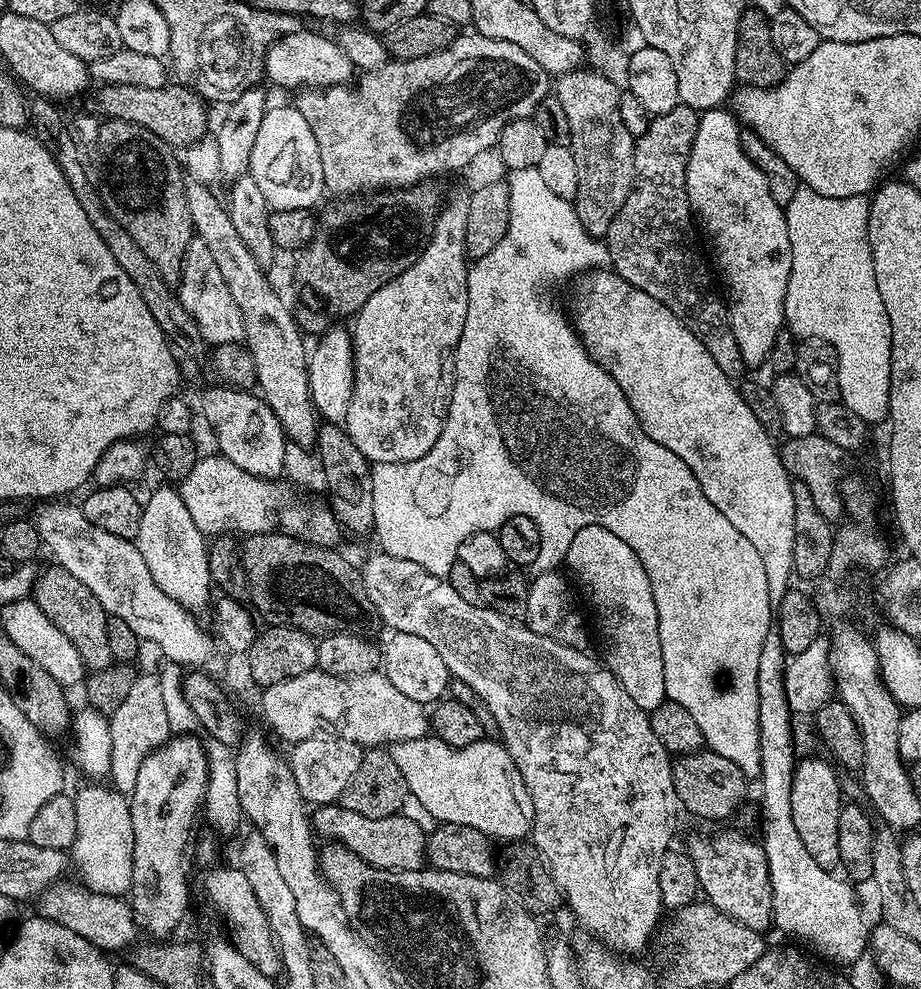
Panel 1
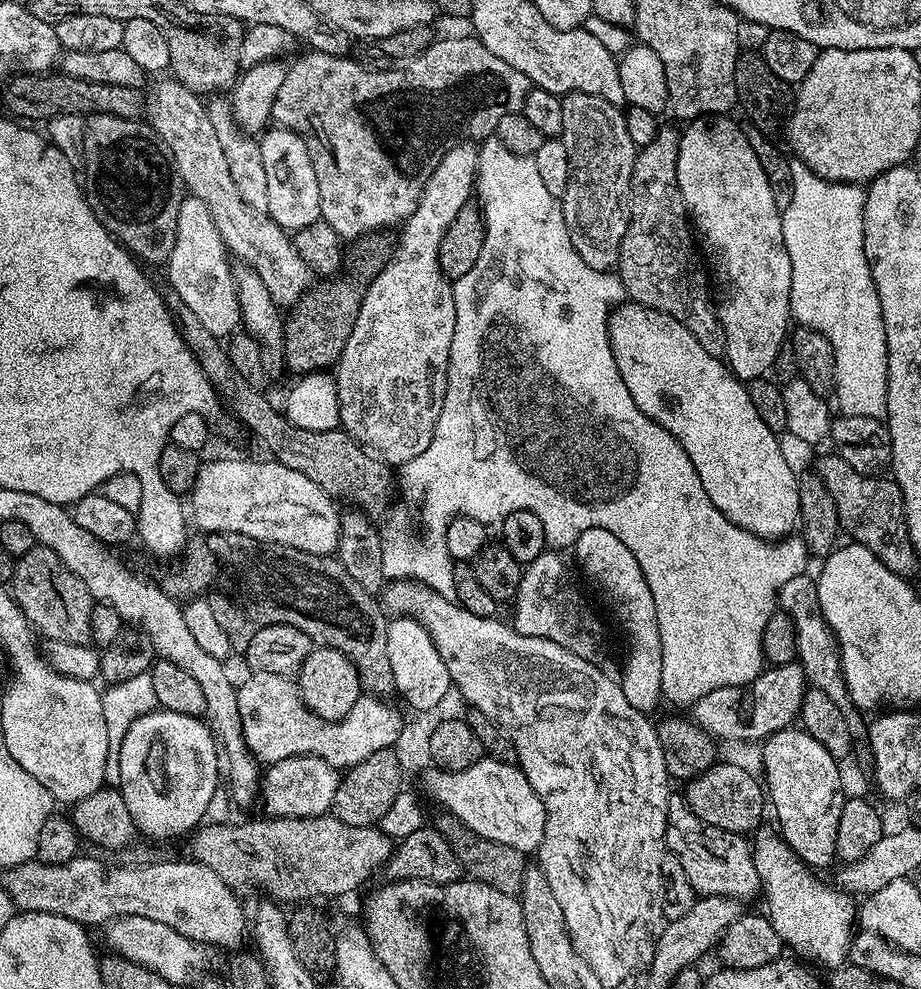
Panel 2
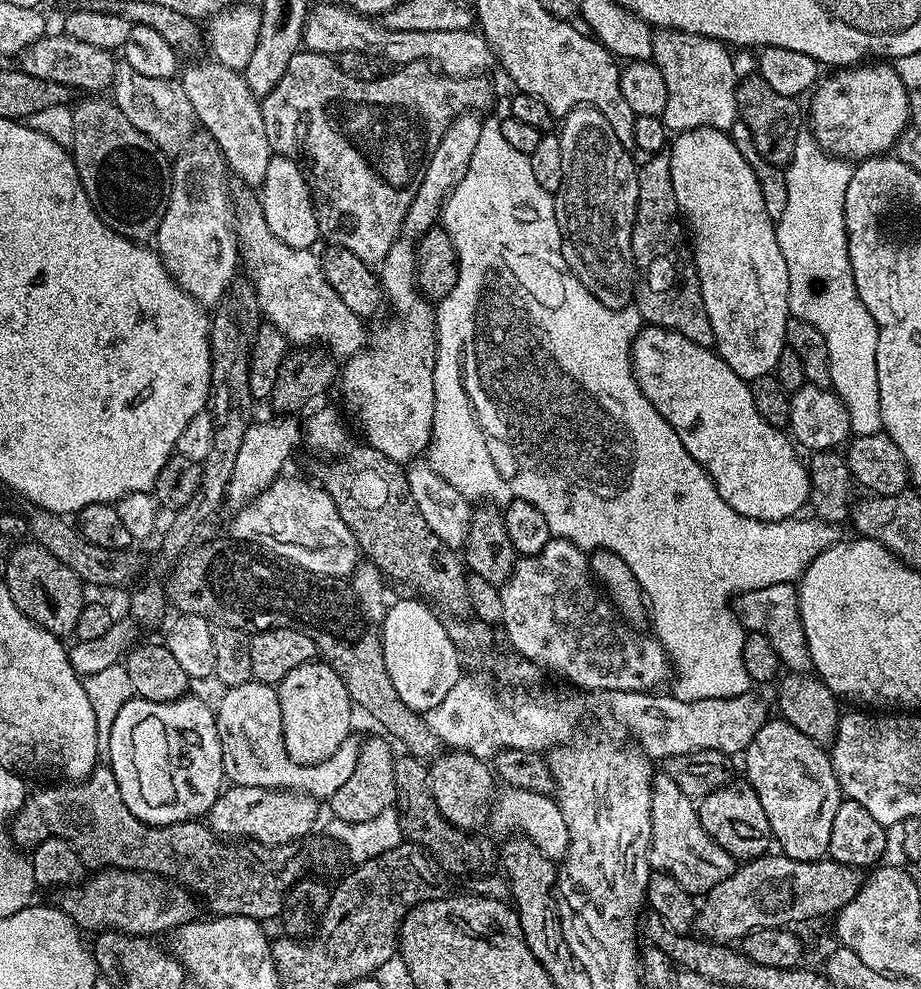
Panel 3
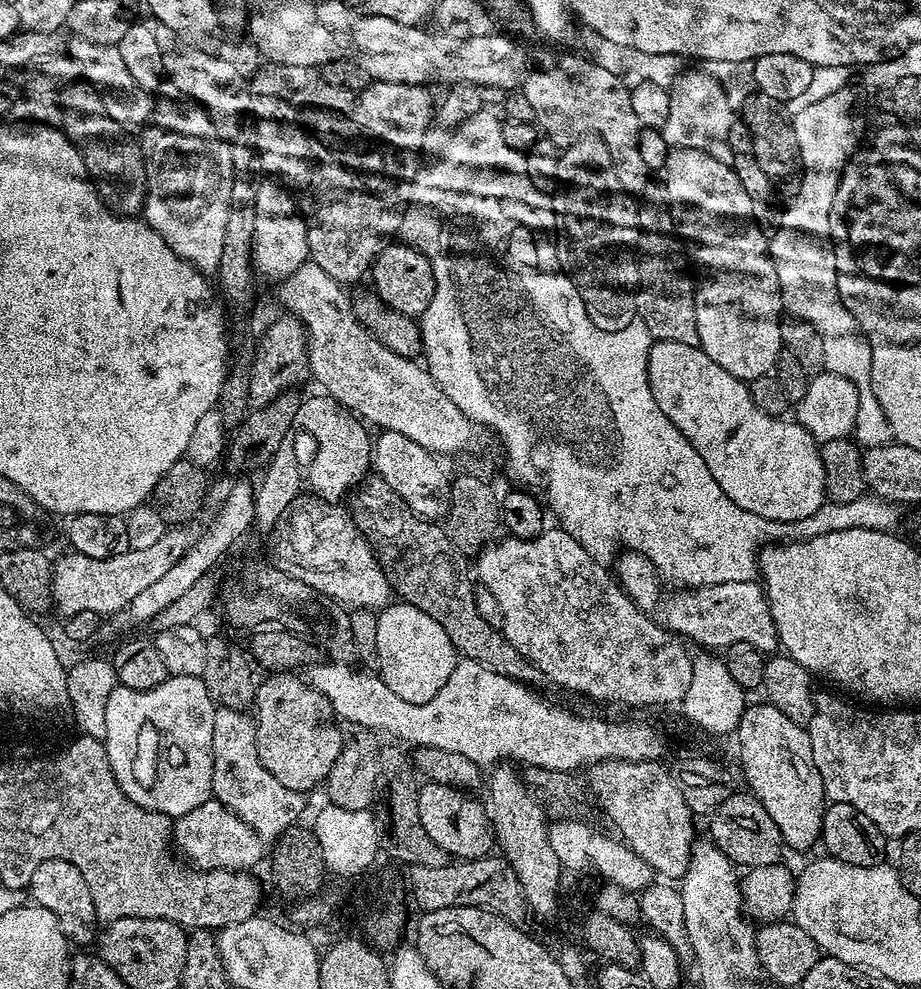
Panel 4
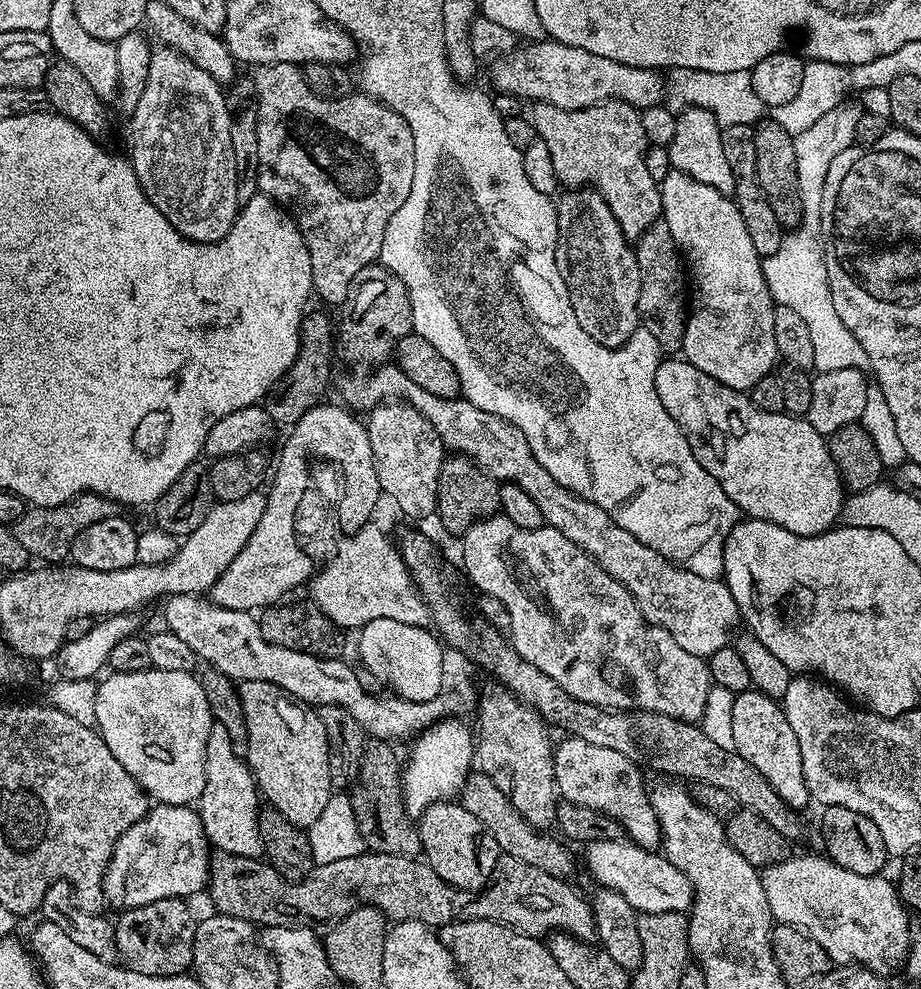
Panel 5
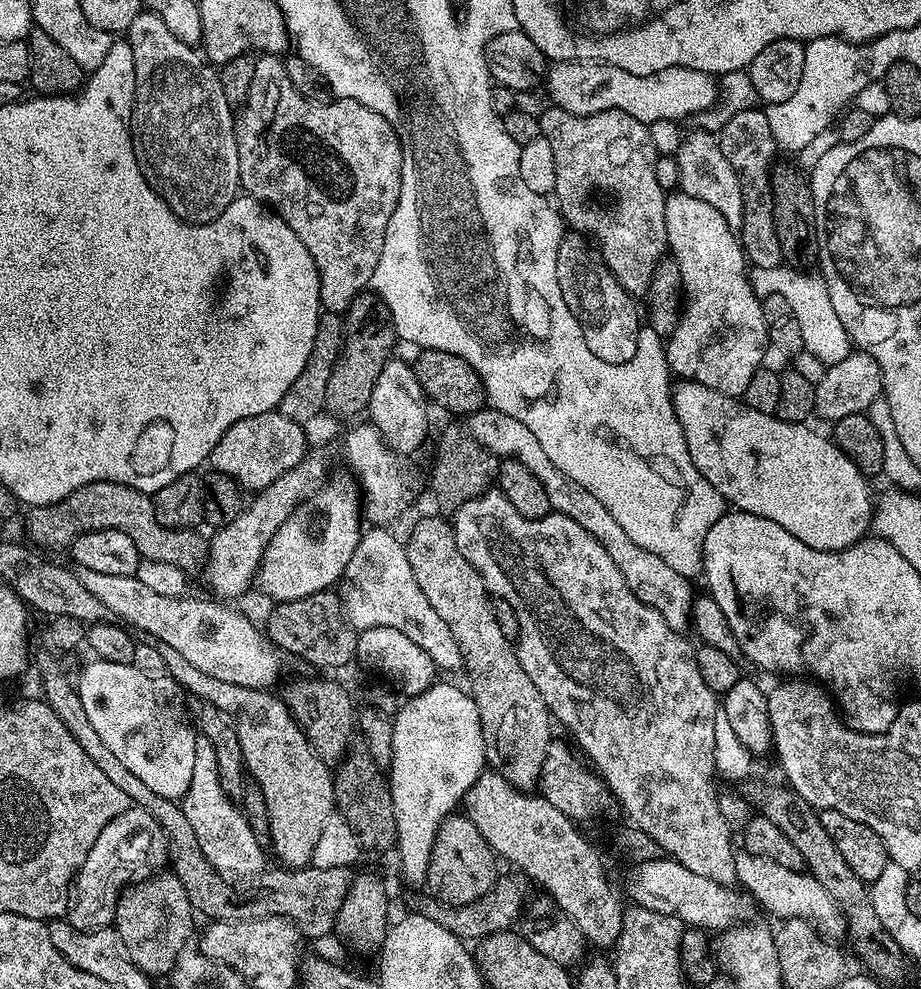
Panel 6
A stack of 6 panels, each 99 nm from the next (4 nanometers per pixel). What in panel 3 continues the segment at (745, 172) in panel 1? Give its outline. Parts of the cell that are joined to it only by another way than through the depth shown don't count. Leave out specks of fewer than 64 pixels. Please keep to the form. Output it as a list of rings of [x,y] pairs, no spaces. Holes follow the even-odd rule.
[[[695,128],[679,133],[671,141],[670,151],[667,155],[670,158],[670,182],[674,182],[676,206],[682,216],[684,212],[685,218],[688,219],[688,228],[692,231],[690,260],[694,268],[696,264],[694,276],[700,282],[702,302],[706,306],[706,318],[710,318],[710,327],[714,330],[714,338],[716,339],[714,351],[717,356],[724,359],[726,366],[730,366],[730,370],[734,370],[734,374],[738,374],[749,382],[759,376],[775,373],[778,358],[786,347],[784,339],[786,338],[786,326],[790,319],[788,310],[790,274],[786,270],[786,258],[782,258],[782,246],[778,246],[776,224],[770,218],[770,214],[766,214],[766,202],[762,202],[762,186],[758,186],[758,178],[754,174],[750,162],[746,162],[746,158],[742,158],[742,150],[738,150],[735,139],[722,128]]]

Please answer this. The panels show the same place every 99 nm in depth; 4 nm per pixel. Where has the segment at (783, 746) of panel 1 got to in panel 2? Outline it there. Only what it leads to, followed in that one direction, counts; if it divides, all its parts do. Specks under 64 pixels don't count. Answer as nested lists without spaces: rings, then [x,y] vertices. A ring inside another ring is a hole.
[[[767,824],[761,825],[754,834],[752,845],[752,861],[755,869],[758,870],[762,894],[766,896],[768,908],[766,915],[778,936],[782,938],[785,947],[790,950],[792,948],[795,951],[793,953],[803,961],[809,962],[808,960],[810,960],[826,966],[828,970],[845,965],[856,926],[856,908],[850,902],[851,897],[835,887],[832,889],[816,882],[813,877],[815,875],[808,866],[801,863],[773,827],[771,829]]]

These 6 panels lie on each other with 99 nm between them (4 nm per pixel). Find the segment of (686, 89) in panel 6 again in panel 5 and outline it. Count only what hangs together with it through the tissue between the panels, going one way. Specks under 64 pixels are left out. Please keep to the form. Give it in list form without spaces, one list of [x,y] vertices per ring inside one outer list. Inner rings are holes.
[[[540,38],[493,59],[492,84],[496,92],[520,97],[524,102],[541,102],[570,110],[588,108],[604,100],[621,100],[637,110],[659,105],[665,99],[666,80],[659,71],[635,68],[590,54],[578,46],[566,46],[551,38]]]

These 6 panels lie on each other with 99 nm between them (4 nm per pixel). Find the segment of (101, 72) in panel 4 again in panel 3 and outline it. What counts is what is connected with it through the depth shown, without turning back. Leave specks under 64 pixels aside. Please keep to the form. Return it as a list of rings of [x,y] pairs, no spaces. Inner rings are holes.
[[[117,63],[116,73],[112,79],[110,89],[111,99],[126,114],[133,126],[142,130],[161,149],[168,150],[175,144],[184,140],[184,135],[193,127],[197,127],[198,121],[194,110],[190,106],[190,98],[186,98],[186,90],[182,90],[179,79],[154,78],[146,74],[138,74],[130,65]]]

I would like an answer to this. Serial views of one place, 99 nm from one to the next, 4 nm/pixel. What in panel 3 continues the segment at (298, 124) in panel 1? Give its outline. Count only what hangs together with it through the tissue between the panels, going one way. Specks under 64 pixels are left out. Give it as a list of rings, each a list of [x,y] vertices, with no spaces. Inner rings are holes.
[[[273,155],[270,166],[266,166],[266,178],[258,192],[260,205],[266,218],[266,226],[286,246],[311,249],[315,240],[321,239],[320,227],[316,221],[316,206],[312,203],[312,189],[307,175],[297,161],[287,156]]]

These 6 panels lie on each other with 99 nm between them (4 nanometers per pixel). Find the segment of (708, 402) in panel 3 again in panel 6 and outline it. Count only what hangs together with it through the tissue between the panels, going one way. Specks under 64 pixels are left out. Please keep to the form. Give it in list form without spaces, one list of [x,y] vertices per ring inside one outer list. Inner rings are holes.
[[[680,380],[672,389],[672,401],[674,402],[674,414],[678,414],[678,422],[682,426],[682,434],[686,434],[686,446],[690,450],[690,458],[694,466],[698,466],[702,478],[706,478],[706,482],[710,482],[710,486],[714,486],[714,490],[718,490],[718,494],[722,494],[733,509],[749,512],[762,518],[770,518],[770,522],[778,522],[782,530],[790,530],[790,534],[794,534],[798,542],[806,542],[806,546],[814,550],[840,552],[843,548],[848,548],[851,544],[856,544],[869,535],[874,511],[874,492],[872,496],[872,488],[868,485],[871,484],[869,477],[860,472],[858,466],[854,466],[854,462],[850,462],[848,455],[827,435],[819,436],[814,429],[808,428],[807,423],[791,424],[778,419],[774,414],[762,414],[746,406],[743,399],[727,396],[718,390],[710,390],[710,386],[702,386],[693,380]]]

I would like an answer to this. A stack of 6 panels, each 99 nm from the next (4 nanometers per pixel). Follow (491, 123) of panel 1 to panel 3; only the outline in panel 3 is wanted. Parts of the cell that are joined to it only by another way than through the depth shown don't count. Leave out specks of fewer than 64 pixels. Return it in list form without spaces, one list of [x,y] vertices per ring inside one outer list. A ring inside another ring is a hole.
[[[307,50],[296,52],[294,58],[290,58],[290,66],[286,66],[286,74],[282,74],[282,78],[274,86],[274,90],[270,90],[270,94],[266,94],[260,100],[260,109],[262,110],[262,122],[266,122],[266,138],[270,138],[273,153],[277,156],[287,156],[289,160],[302,161],[302,168],[312,189],[312,203],[316,206],[316,221],[320,227],[321,237],[325,241],[328,239],[329,245],[350,250],[350,254],[356,254],[358,258],[362,258],[362,262],[366,262],[369,266],[379,265],[380,261],[386,258],[390,246],[394,246],[394,242],[399,240],[402,235],[404,219],[410,210],[410,202],[414,198],[414,194],[418,194],[418,186],[422,186],[426,166],[430,162],[442,134],[450,126],[450,122],[459,113],[471,110],[480,114],[483,113],[483,108],[491,106],[496,92],[492,89],[488,78],[484,74],[463,78],[445,76],[443,72],[433,70],[427,63],[421,62],[397,67],[389,76],[381,74],[370,80],[359,80],[350,78],[350,74],[343,72],[339,63],[331,55]]]

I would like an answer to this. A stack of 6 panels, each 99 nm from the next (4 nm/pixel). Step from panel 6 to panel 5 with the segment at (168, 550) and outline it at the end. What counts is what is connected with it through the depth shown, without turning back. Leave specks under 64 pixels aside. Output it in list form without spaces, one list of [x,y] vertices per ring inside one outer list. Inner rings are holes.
[[[81,492],[79,496],[62,502],[53,508],[25,507],[22,518],[18,518],[16,524],[11,525],[14,538],[26,550],[29,557],[36,556],[48,566],[56,566],[69,559],[74,538],[86,530],[86,526],[93,522],[102,522],[102,518],[110,518],[117,515],[118,508],[107,496],[100,496],[96,492]]]

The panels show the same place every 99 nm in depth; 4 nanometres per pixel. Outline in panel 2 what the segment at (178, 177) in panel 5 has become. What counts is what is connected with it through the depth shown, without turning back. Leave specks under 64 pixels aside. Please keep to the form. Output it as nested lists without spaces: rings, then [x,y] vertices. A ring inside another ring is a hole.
[[[191,194],[185,195],[178,210],[174,248],[168,255],[167,268],[167,287],[176,292],[178,298],[182,298],[186,306],[190,306],[190,310],[194,310],[194,314],[202,321],[202,326],[210,330],[210,334],[227,338],[241,327],[240,303],[230,253],[224,247],[224,239],[206,202]]]

